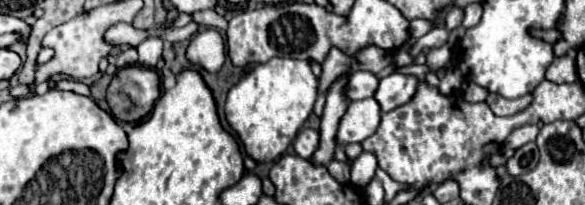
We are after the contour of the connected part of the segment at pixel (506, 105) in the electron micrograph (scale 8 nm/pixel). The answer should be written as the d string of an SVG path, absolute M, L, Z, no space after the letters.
M488 94L486 104L490 106L490 110L492 110L496 116L512 116L512 114L524 110L524 108L530 104L530 100L532 100L532 94L514 98L514 100L502 98L500 94Z

